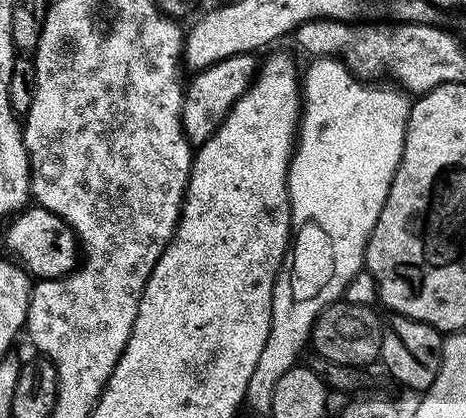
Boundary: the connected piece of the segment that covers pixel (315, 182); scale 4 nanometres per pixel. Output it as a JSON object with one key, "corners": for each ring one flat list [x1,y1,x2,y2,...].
{"corners":[[317,58,314,59,312,63,313,65,311,65,310,68,306,70,306,72,304,69,303,72,303,107,301,109,301,119,299,121,299,139,296,141,295,144,293,158,289,161,289,213,293,216,292,227,295,229,295,231,292,233,291,236,291,247,287,253,287,259,285,263,282,264,281,269,278,270,277,279,273,281,273,305,271,306,271,326,269,327,269,333,267,334,267,346,263,346,263,354,259,358,259,366,255,366,255,374,249,379,249,387,254,393,261,391,263,391,262,393,264,393,266,390,272,389,274,382,276,382,276,380,278,380,279,378,283,378,283,374,287,374,287,370,291,367,294,367,294,365,298,363,297,355,299,355,300,352,304,350,305,344,307,348,307,345,310,343,311,333,313,331,313,323,317,321,317,315,319,315,319,313,323,311,328,304,338,303,338,301,340,301,345,295,345,287,347,286,347,282,351,282,351,278,355,278,355,274,359,271,362,271,363,265,365,263,365,247,367,246,367,242,369,241,369,235,371,234,371,230,373,229,373,227,375,226,375,222,379,218,379,214,383,210,383,202,387,198,387,190,391,186,393,175,395,174,395,170,399,166,401,155,403,154,403,150,405,149,405,127,407,126,407,118,409,117,411,100,404,91,398,90,396,87,393,87,394,89,377,88,381,86,374,86,372,83,358,80,357,77,354,76,353,73,345,67,344,64,342,64,341,61,336,58]]}

